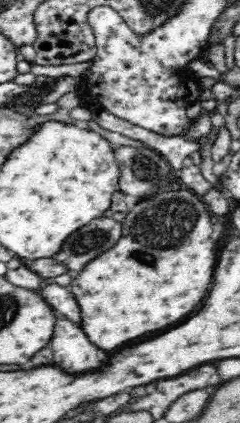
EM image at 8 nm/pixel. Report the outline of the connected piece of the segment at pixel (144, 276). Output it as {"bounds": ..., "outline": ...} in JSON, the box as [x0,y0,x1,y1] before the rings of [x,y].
{"bounds":[72,187,216,353],"outline":[[[182,187],[176,191],[154,193],[150,197],[135,200],[132,210],[123,219],[120,241],[94,261],[90,261],[80,275],[72,281],[72,293],[78,299],[82,313],[82,329],[90,341],[108,353],[150,337],[156,331],[168,329],[190,317],[192,309],[200,303],[206,289],[212,285],[212,273],[216,267],[216,251],[210,239],[212,217],[203,200],[190,188]]]}

